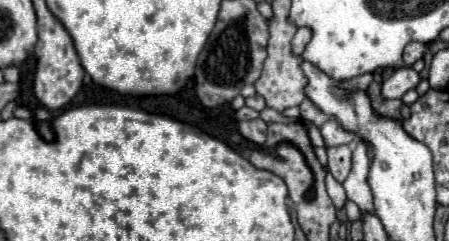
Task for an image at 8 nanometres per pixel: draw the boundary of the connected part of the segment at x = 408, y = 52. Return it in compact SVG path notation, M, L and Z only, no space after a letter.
M410 42L404 48L404 64L412 66L416 60L420 60L424 56L424 50L426 50L426 46L422 42Z

